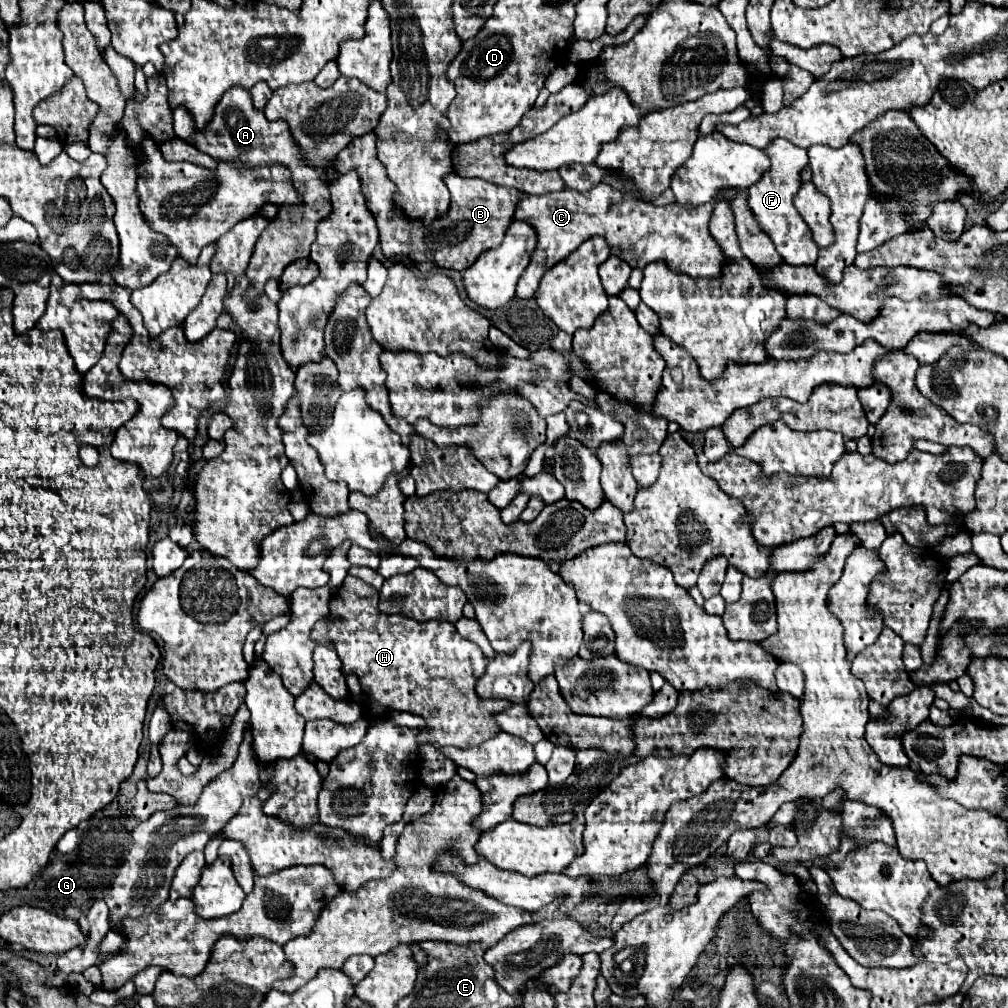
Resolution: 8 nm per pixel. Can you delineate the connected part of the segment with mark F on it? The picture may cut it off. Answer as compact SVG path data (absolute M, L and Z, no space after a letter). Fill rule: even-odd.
M776 140L774 144L770 144L766 154L770 154L772 166L770 166L770 172L766 172L766 176L762 176L762 180L758 180L758 184L750 186L748 190L750 212L754 214L762 232L770 236L770 240L774 242L774 248L778 250L778 254L782 256L786 264L812 266L818 256L818 246L810 240L810 230L806 228L806 222L798 216L798 210L792 204L798 188L802 186L800 172L808 164L808 154L804 148L798 148L790 144L788 140Z

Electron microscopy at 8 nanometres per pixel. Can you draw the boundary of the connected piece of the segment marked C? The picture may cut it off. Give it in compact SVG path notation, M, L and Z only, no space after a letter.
M604 182L592 186L588 192L562 190L542 196L524 194L516 202L514 220L528 222L536 230L538 244L530 254L528 268L518 280L516 296L534 298L544 272L564 260L590 236L604 236L612 246L612 254L622 256L634 268L642 270L650 262L664 260L676 272L686 272L694 278L716 278L722 274L724 256L708 230L712 210L712 202L698 206L656 206L654 202L640 202L630 196L622 196Z

